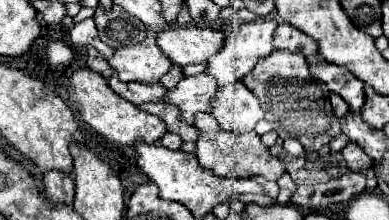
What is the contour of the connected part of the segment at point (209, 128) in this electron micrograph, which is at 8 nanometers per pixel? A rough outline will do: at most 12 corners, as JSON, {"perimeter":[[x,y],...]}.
{"perimeter":[[194,116],[196,156],[216,176],[278,180],[286,168],[256,132]]}

